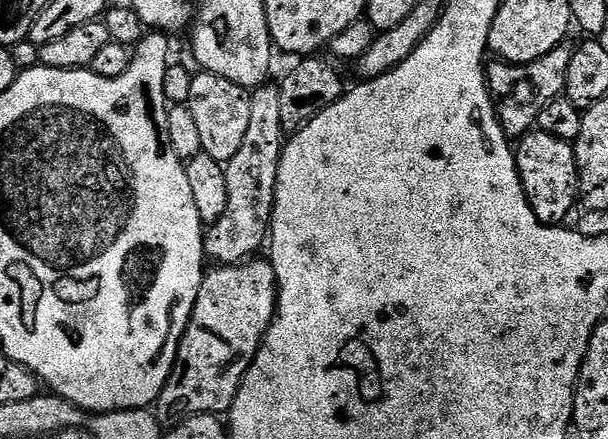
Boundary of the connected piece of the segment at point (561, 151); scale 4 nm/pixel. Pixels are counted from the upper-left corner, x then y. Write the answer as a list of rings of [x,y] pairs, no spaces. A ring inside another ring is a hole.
[[[537,129],[529,131],[519,143],[515,152],[520,184],[530,201],[530,207],[534,209],[534,215],[548,227],[563,224],[564,218],[575,209],[576,203],[578,207],[580,178],[575,146]]]

